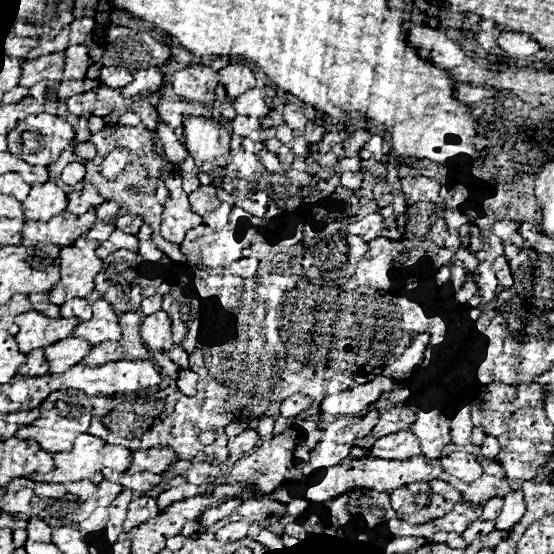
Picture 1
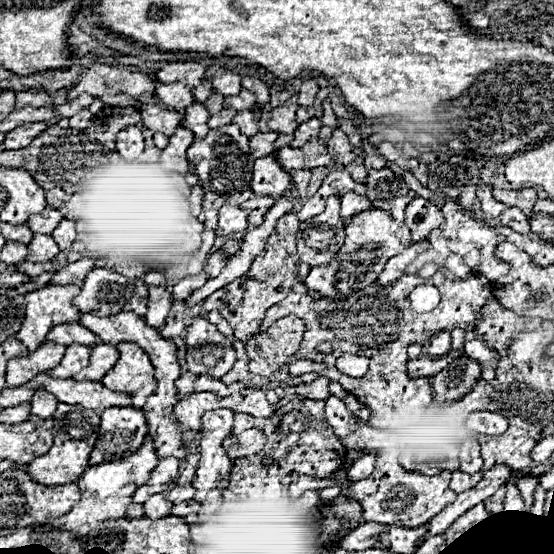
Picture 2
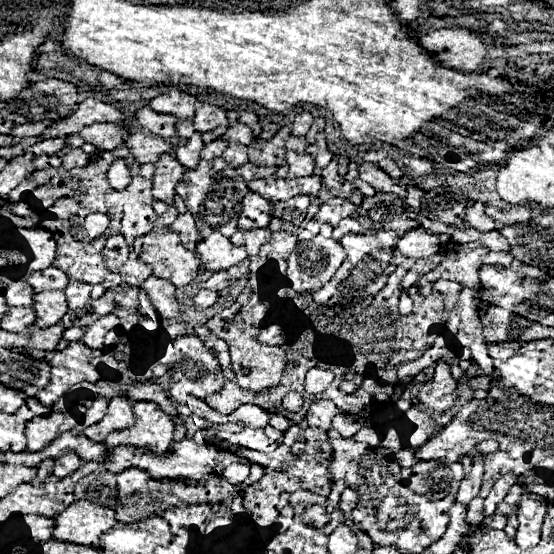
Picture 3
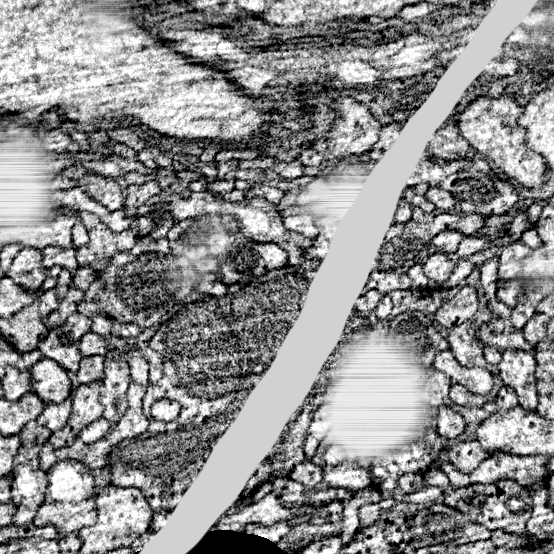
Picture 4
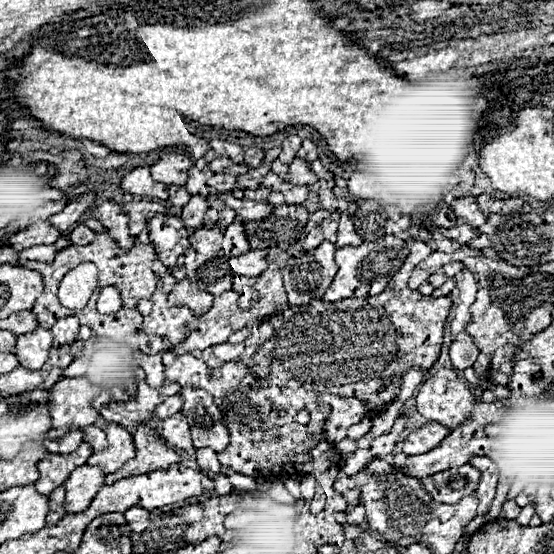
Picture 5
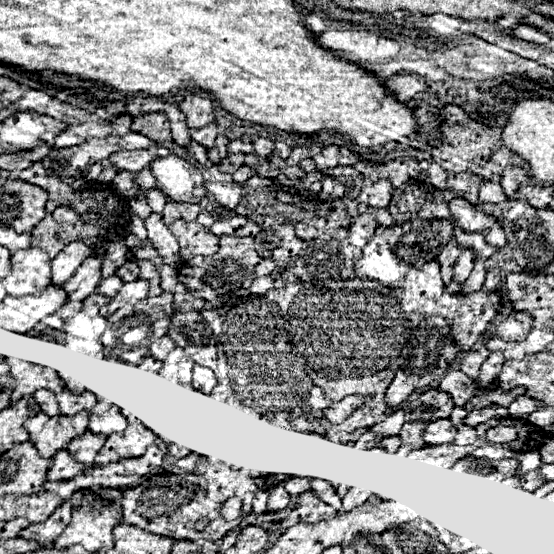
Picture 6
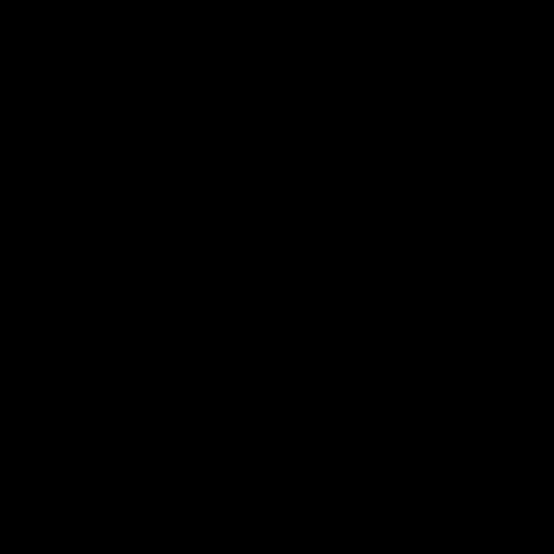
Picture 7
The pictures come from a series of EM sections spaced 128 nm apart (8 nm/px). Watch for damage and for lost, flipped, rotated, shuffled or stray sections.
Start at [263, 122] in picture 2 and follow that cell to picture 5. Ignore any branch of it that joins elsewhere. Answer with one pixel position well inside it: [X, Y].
[252, 181]

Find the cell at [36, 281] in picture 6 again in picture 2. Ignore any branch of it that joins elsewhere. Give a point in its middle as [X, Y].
[43, 247]

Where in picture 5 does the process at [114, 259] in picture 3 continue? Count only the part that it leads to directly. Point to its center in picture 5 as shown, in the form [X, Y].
[80, 349]

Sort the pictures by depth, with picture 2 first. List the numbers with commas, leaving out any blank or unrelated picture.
2, 3, 5, 1, 6, 4

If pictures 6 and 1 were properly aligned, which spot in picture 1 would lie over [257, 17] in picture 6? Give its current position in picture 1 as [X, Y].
[320, 3]

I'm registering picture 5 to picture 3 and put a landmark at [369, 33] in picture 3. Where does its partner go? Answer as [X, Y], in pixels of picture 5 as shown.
[347, 44]

